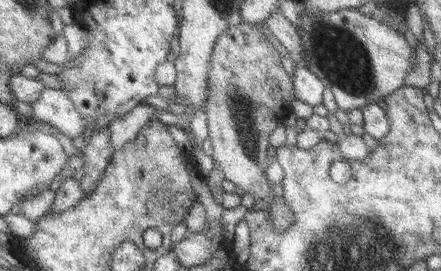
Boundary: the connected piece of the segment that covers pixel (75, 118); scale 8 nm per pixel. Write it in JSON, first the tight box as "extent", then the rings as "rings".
{"extent":[30,88,85,139],"rings":[[[46,88],[31,108],[30,120],[54,126],[70,139],[85,132],[84,115],[74,107],[72,99],[63,89]]]}

